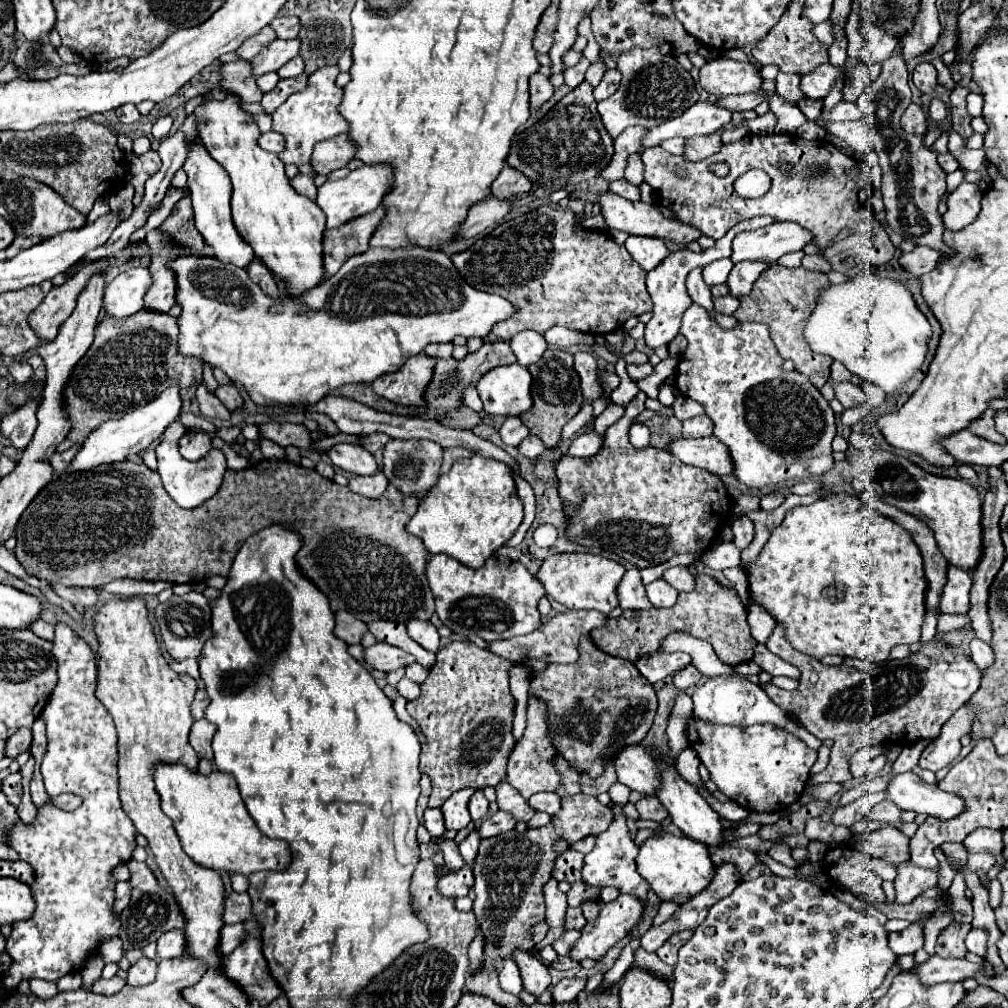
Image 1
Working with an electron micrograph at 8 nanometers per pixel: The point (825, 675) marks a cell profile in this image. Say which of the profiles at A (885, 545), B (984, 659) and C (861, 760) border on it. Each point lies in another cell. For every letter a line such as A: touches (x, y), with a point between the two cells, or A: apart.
A: touches (789, 643)
B: touches (976, 665)
C: touches (857, 751)

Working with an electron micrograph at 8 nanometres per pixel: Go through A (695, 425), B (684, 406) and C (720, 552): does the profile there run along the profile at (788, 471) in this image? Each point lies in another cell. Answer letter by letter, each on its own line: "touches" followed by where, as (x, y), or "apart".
A: touches (711, 420)
B: touches (693, 400)
C: apart

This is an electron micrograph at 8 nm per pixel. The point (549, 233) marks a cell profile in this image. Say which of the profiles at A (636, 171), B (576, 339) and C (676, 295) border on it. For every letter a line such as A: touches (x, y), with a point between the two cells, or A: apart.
A: apart
B: touches (570, 329)
C: touches (649, 293)

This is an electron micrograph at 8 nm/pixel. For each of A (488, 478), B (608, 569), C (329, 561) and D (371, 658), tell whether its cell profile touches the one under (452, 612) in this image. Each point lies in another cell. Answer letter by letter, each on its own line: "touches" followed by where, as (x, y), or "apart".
A: touches (460, 562)
B: touches (541, 583)
C: touches (428, 583)
D: apart

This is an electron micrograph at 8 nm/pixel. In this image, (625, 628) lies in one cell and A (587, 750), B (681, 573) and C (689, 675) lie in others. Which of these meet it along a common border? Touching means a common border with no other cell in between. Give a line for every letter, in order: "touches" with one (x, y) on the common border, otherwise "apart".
A: touches (608, 653)
B: touches (692, 588)
C: apart

